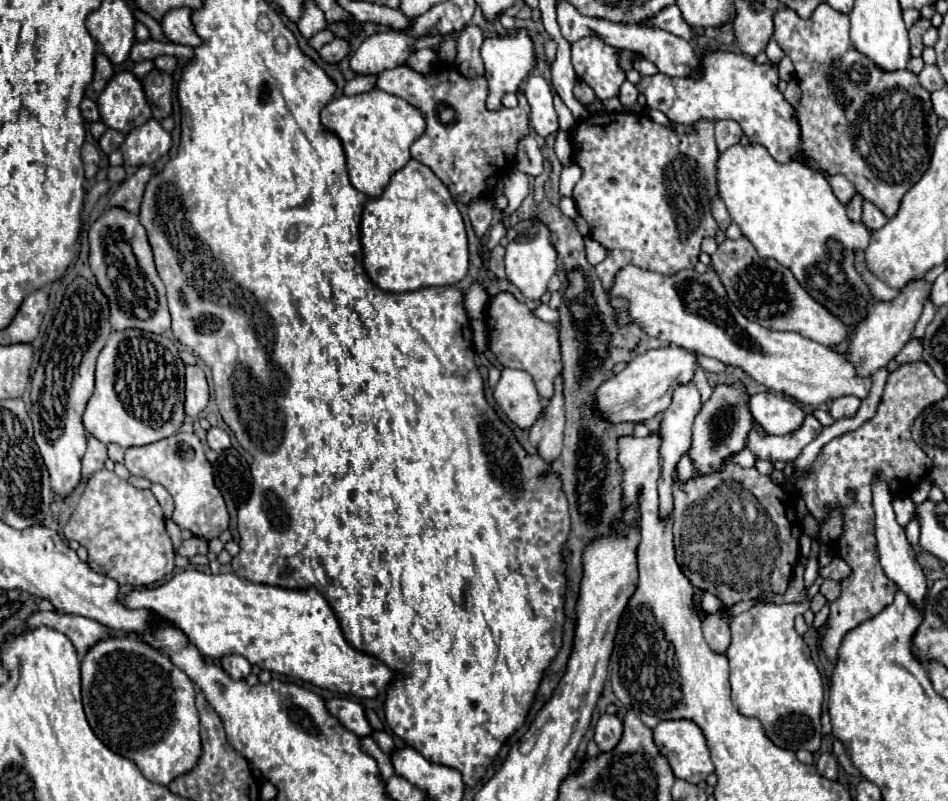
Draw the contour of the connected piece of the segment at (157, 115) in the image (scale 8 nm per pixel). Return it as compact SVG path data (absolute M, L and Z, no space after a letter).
M151 70L143 80L143 90L149 100L149 106L153 110L155 120L163 120L171 114L171 92L173 92L173 80L165 72Z

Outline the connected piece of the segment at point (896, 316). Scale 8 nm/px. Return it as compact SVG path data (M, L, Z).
M925 280L909 282L895 300L875 302L867 310L867 318L855 328L855 334L853 334L849 348L847 348L847 360L855 366L859 376L863 376L863 378L873 376L879 368L887 366L887 362L893 360L897 356L897 352L909 342L915 322L921 316L921 308L923 308L923 302L929 294L929 288L931 286Z

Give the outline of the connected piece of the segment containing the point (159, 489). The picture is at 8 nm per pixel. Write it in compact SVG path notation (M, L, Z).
M153 484L153 486L151 486L151 492L153 492L153 494L155 494L155 498L159 500L159 504L161 504L163 512L165 512L165 518L171 518L173 508L175 508L171 494L169 494L161 484Z

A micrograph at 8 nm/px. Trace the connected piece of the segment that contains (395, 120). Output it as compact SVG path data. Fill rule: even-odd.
M379 88L331 100L321 110L321 122L341 138L351 184L369 198L377 198L389 178L411 160L409 148L425 132L423 114L415 106Z

